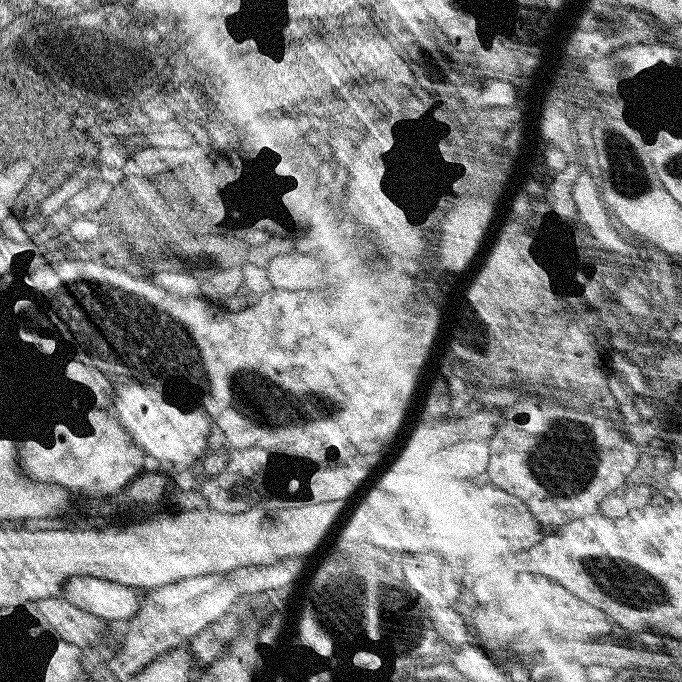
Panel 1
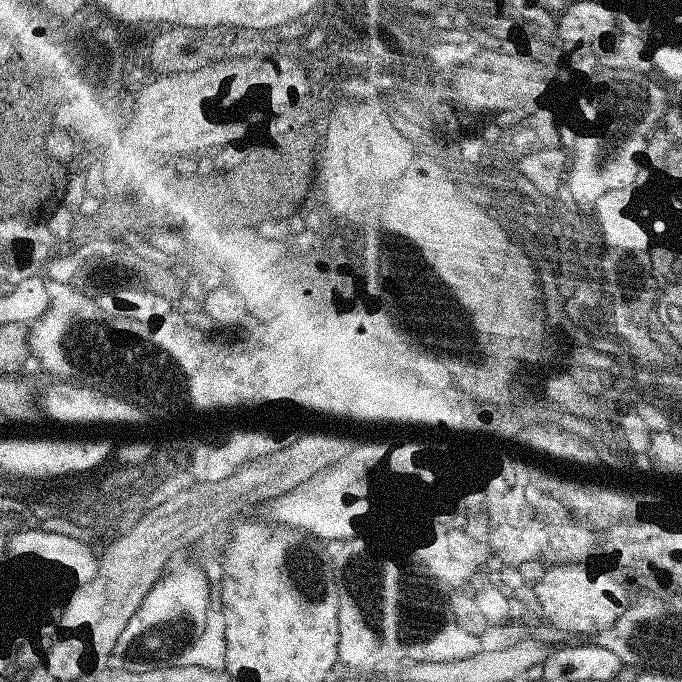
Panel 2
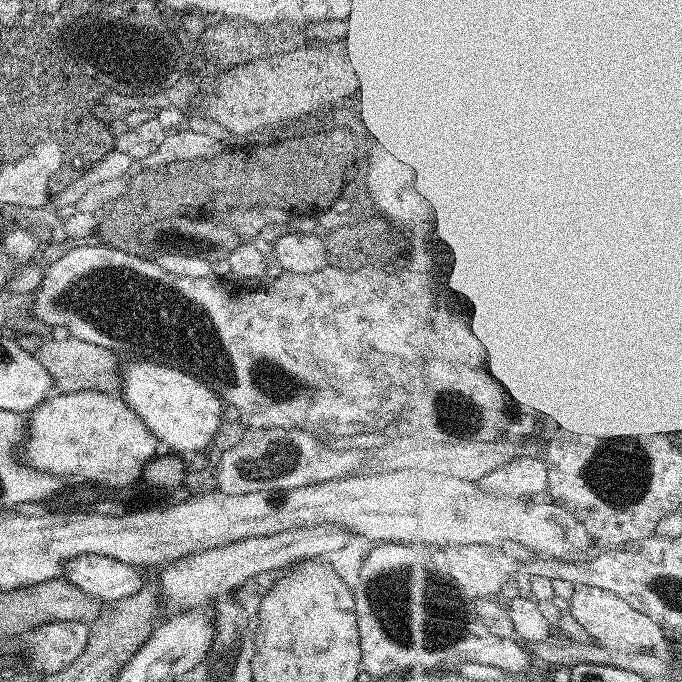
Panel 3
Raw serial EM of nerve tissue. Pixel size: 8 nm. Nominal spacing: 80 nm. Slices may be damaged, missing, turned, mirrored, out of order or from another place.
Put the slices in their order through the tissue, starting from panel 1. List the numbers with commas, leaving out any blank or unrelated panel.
1, 3, 2

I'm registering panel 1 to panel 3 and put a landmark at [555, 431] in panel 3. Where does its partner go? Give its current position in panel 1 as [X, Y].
[493, 415]

